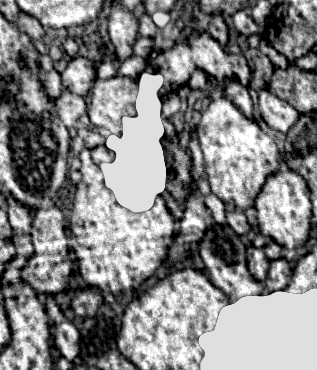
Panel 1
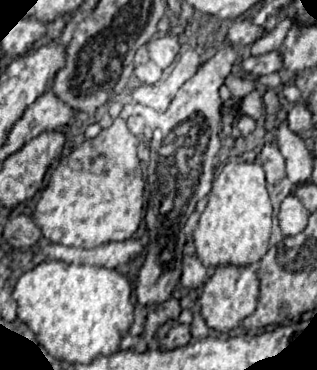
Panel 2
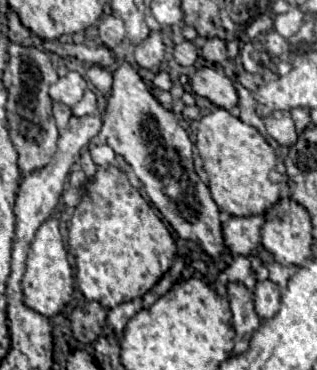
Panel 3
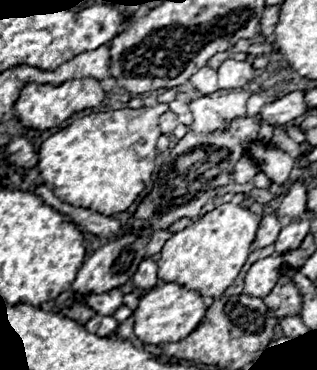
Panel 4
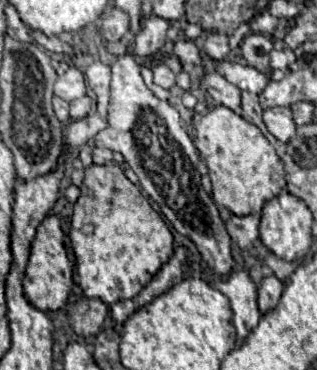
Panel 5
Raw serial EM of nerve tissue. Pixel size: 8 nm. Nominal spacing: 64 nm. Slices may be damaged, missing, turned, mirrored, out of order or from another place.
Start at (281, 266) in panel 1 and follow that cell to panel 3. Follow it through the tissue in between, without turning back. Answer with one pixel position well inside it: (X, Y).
(267, 296)

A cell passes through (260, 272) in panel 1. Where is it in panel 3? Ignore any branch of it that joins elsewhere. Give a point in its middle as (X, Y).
(246, 321)

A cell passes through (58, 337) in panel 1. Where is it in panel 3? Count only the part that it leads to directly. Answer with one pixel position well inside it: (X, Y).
(82, 368)

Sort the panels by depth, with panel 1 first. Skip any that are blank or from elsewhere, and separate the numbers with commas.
1, 4, 2, 5, 3

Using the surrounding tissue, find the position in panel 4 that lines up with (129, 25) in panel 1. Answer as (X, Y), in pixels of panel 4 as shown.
(303, 109)

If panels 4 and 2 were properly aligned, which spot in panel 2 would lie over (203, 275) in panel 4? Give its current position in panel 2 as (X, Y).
(243, 240)

